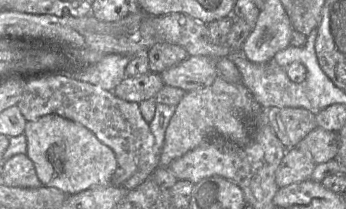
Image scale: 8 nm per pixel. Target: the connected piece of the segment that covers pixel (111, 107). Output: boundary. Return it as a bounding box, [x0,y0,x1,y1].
[16,76,155,187]

